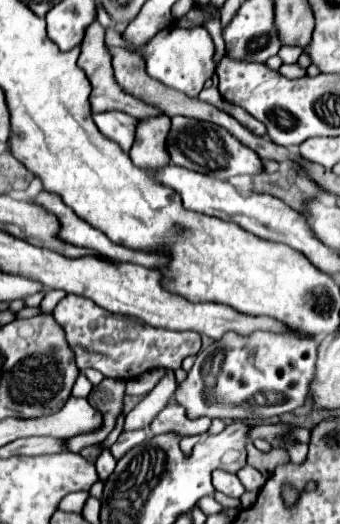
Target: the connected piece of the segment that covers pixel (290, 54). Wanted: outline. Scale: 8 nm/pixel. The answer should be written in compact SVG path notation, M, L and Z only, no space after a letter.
M294 46L294 48L282 48L282 50L278 52L278 56L282 58L284 64L294 64L300 54L302 54L302 48L298 48L298 46Z

